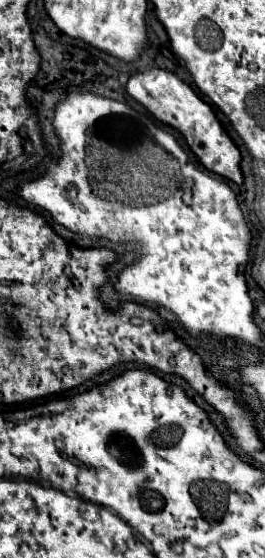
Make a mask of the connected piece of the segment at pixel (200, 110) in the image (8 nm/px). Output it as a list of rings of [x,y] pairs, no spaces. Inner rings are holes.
[[[149,69],[145,73],[135,73],[127,83],[127,93],[135,101],[139,101],[145,109],[149,109],[161,123],[167,123],[173,129],[177,129],[181,133],[181,137],[185,139],[187,147],[197,155],[199,163],[207,171],[217,173],[237,185],[243,183],[243,173],[239,167],[241,153],[239,153],[237,145],[231,141],[227,131],[221,127],[213,109],[205,101],[201,101],[193,93],[193,89],[189,85],[185,85],[179,77],[175,77],[173,73],[169,73],[165,69]]]

